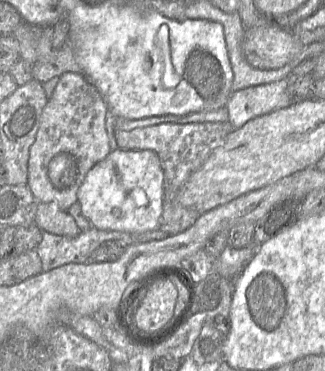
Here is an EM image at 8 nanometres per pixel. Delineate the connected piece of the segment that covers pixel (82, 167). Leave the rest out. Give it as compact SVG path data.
M66 72L60 76L30 148L27 185L38 202L53 202L68 211L78 201L77 193L87 173L111 152L106 131L107 112L103 96L83 73Z

